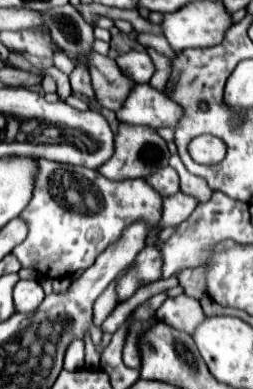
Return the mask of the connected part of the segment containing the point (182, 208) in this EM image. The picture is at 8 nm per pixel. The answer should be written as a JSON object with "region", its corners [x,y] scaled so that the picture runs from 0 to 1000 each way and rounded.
{"region":[[[700,496],[676,506],[644,512],[644,558],[628,584],[668,584],[668,578],[708,578],[715,568],[731,568],[763,537],[779,532],[779,517],[763,517],[747,501]]]}

